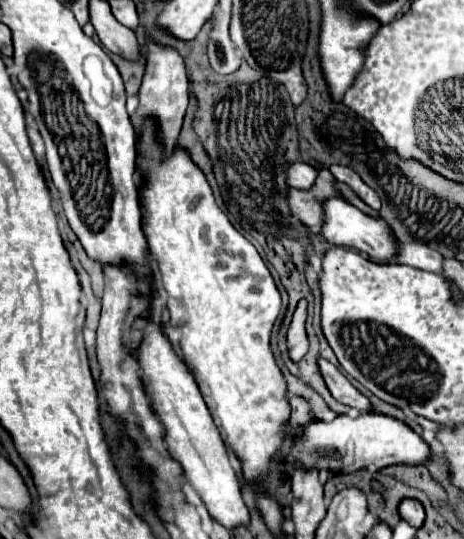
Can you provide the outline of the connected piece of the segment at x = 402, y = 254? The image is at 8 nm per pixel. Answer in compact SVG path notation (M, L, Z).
M400 244L398 254L390 260L374 260L372 262L378 264L406 264L406 266L414 266L414 268L424 268L424 270L442 270L442 256L422 244Z

